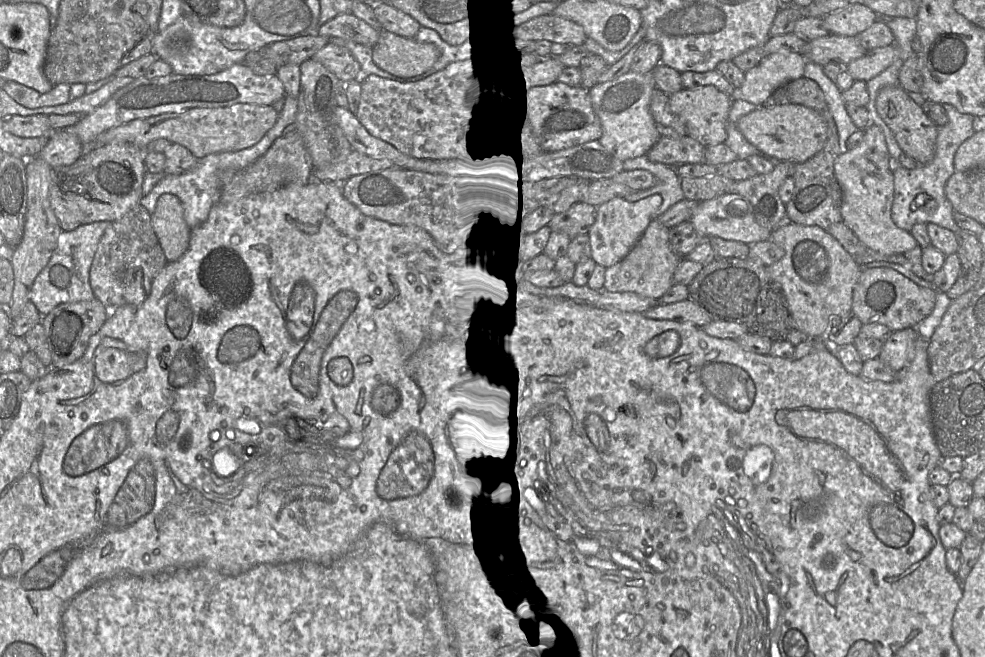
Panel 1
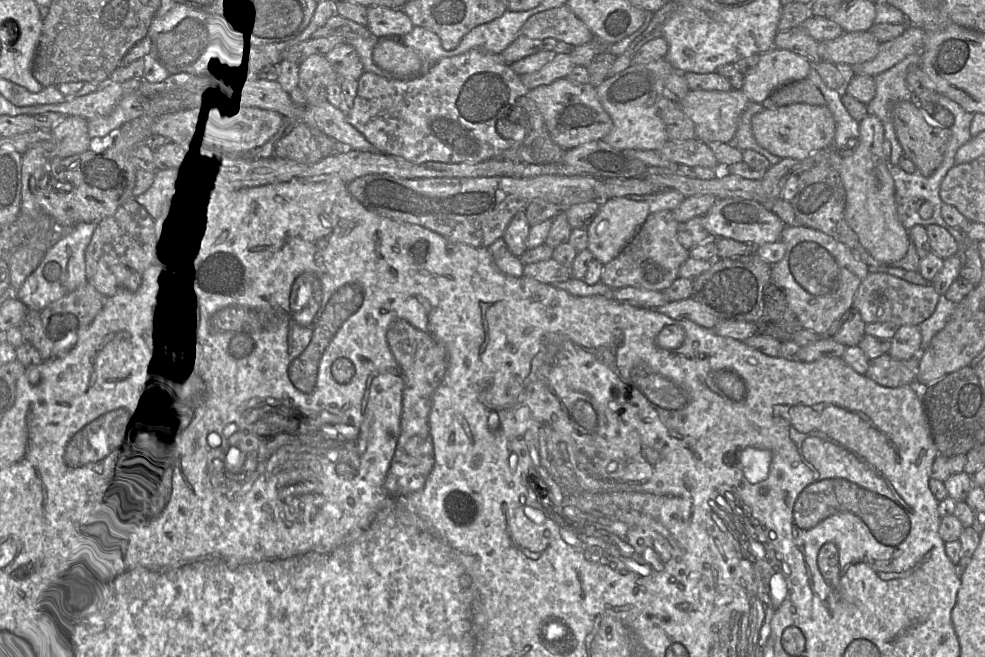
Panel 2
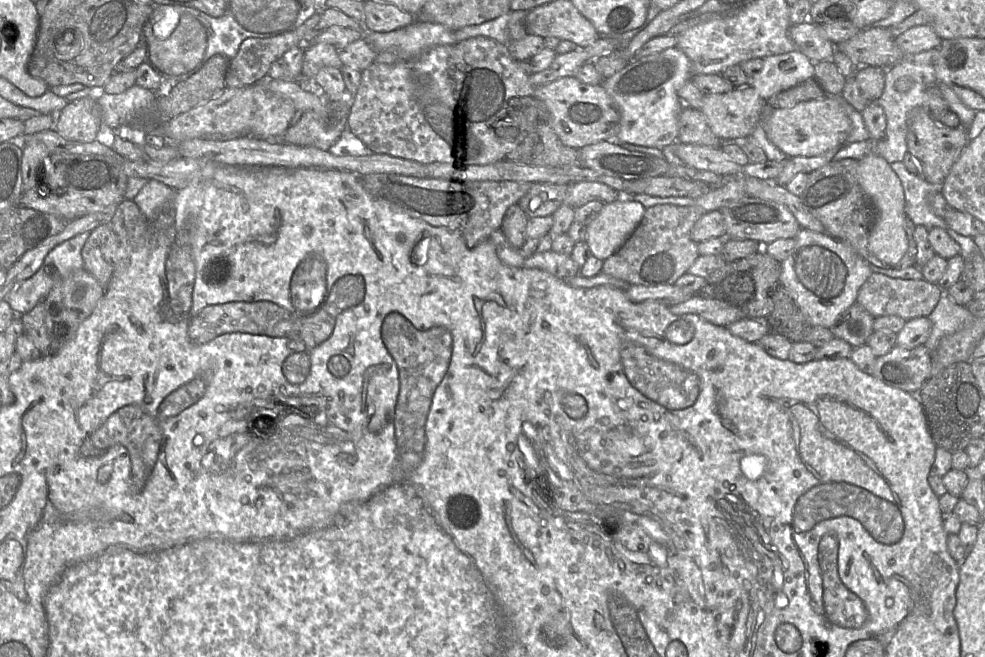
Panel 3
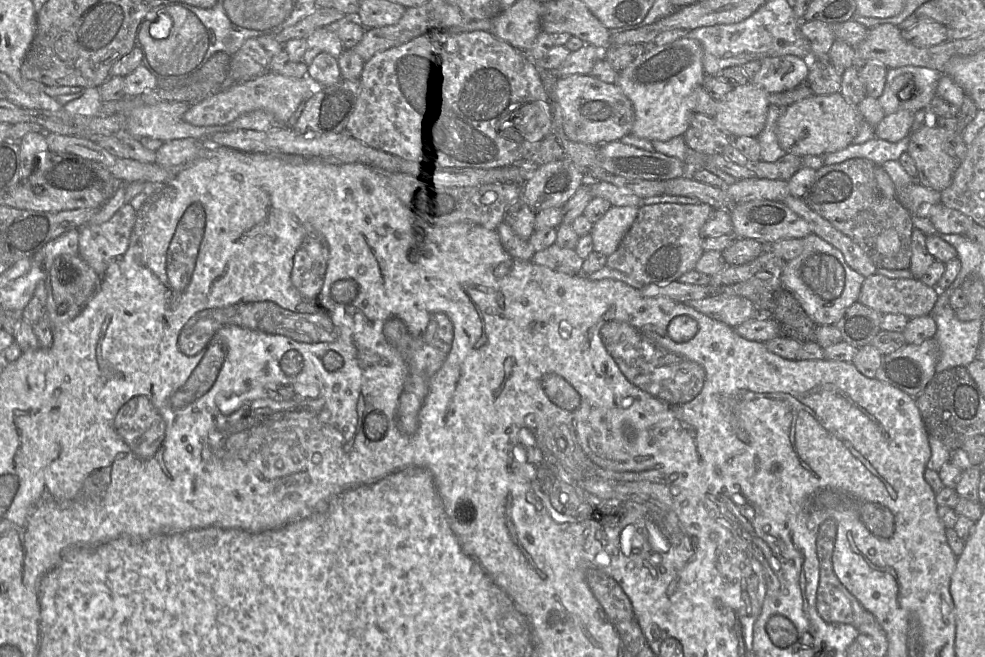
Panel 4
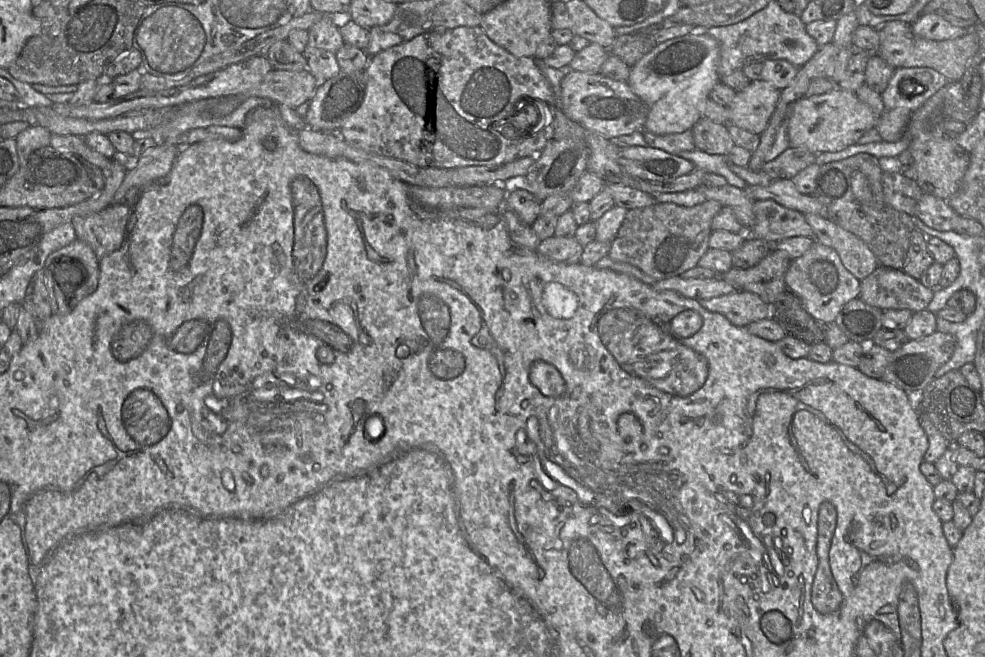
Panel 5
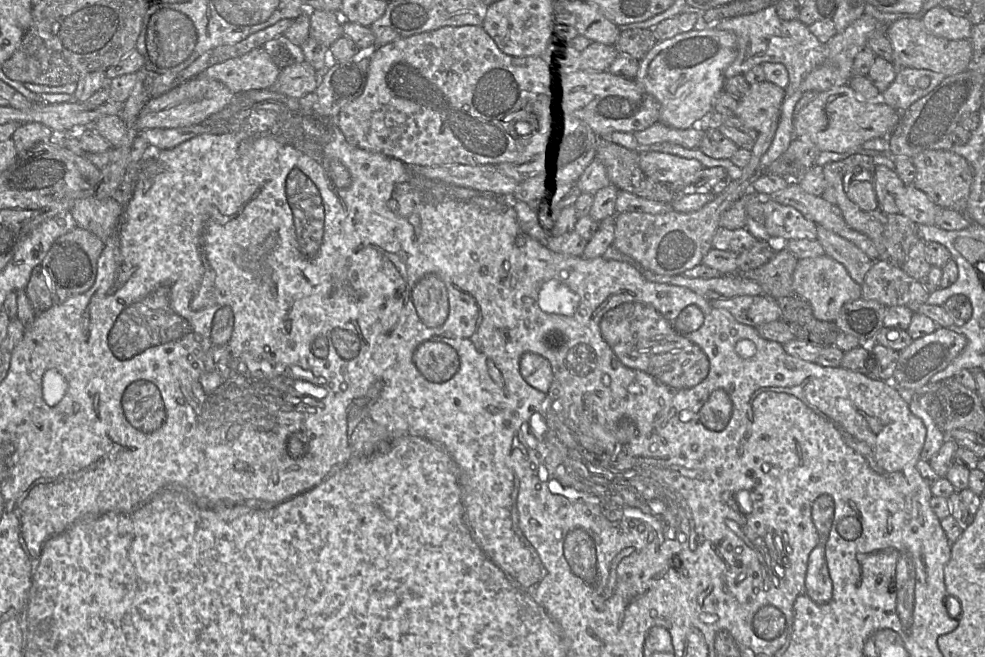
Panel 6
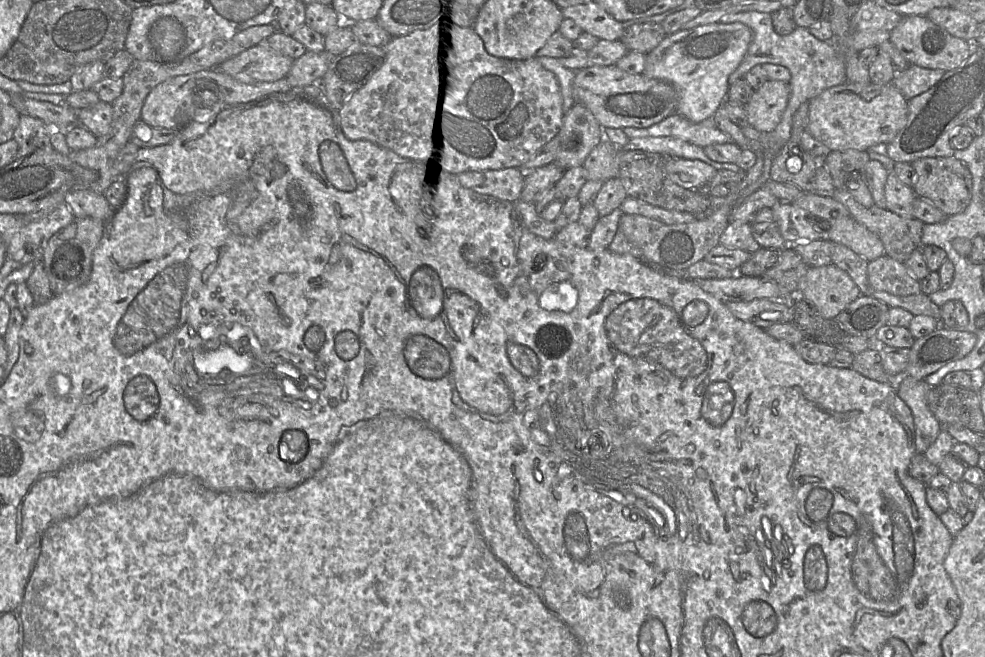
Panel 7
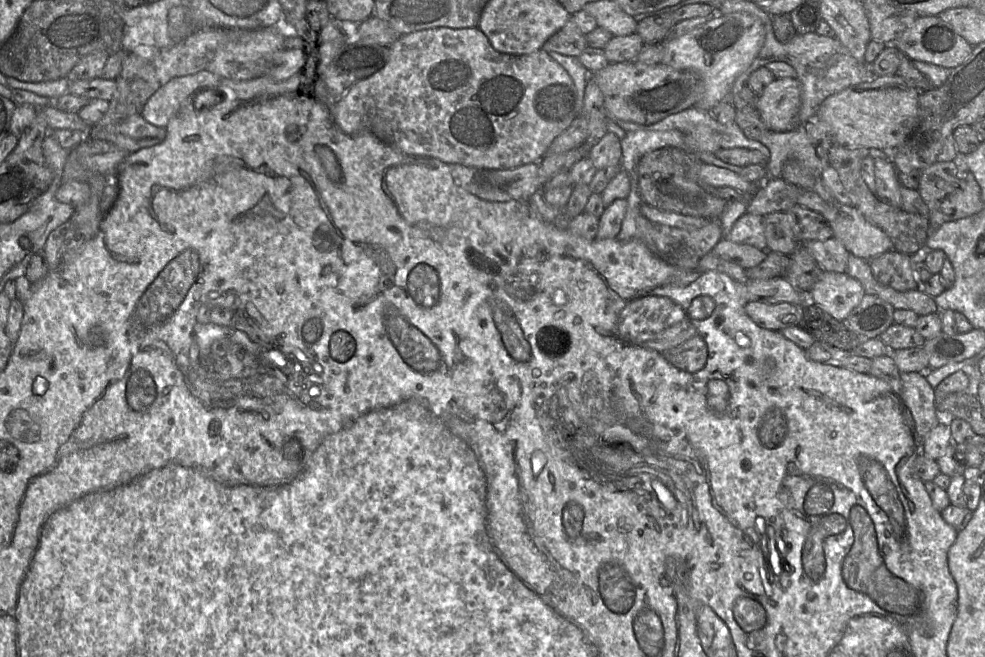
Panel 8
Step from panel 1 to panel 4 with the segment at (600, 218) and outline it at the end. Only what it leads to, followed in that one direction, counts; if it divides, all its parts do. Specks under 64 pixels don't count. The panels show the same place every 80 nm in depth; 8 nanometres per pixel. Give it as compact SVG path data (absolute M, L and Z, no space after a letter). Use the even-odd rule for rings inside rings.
M612 206L591 229L593 251L610 256L635 221L639 207Z

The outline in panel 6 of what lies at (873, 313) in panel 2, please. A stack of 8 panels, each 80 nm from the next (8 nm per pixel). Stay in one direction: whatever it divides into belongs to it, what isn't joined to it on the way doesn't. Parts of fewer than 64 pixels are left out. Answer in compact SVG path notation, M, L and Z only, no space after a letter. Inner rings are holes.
M876 260L865 275L861 284L861 298L876 301L885 307L904 306L912 311L920 304L926 303L929 293L919 281L910 277L902 267L894 266L884 260Z

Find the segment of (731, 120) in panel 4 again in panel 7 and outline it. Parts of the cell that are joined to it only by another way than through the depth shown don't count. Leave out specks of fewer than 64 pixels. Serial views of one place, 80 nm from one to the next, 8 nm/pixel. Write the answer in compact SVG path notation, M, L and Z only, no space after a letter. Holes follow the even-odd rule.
M766 81L745 105L748 123L760 132L773 131L787 107L789 94L789 83Z

